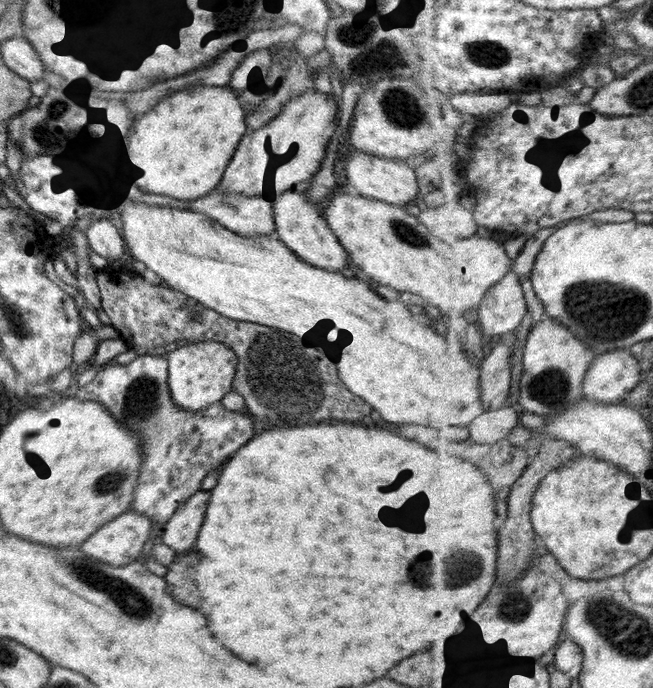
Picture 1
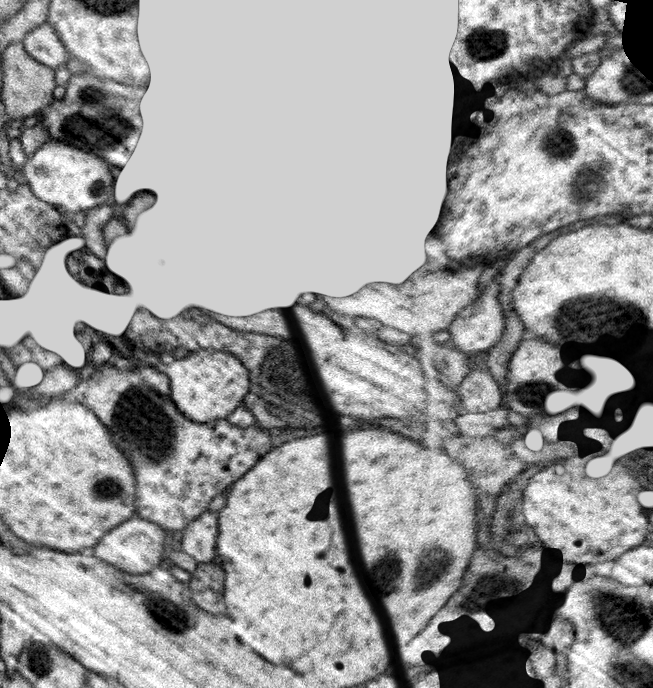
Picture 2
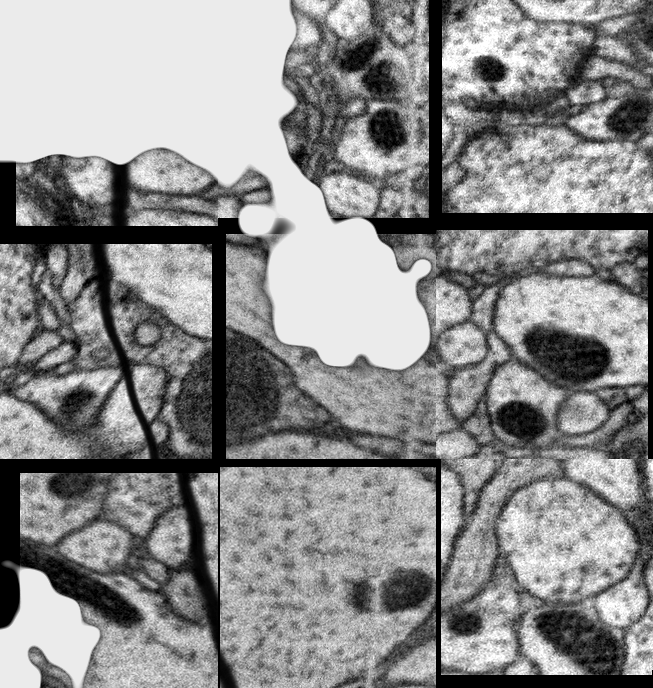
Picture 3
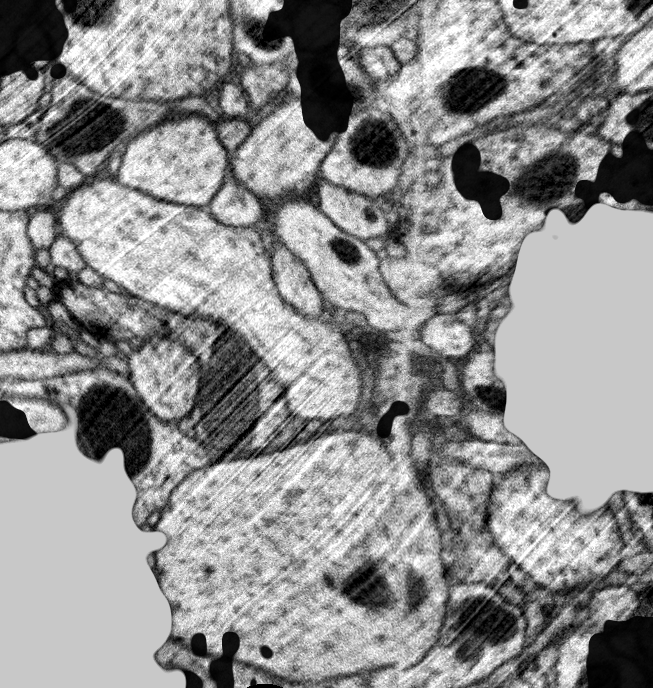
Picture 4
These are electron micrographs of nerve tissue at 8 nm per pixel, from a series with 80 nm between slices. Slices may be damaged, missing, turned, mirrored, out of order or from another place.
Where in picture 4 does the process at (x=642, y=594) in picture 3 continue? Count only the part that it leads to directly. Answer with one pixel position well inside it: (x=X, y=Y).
(x=612, y=608)

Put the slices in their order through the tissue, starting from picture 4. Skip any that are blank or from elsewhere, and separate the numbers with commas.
4, 2, 1, 3

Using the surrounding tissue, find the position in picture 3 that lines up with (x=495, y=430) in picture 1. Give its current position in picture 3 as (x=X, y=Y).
(x=456, y=446)

